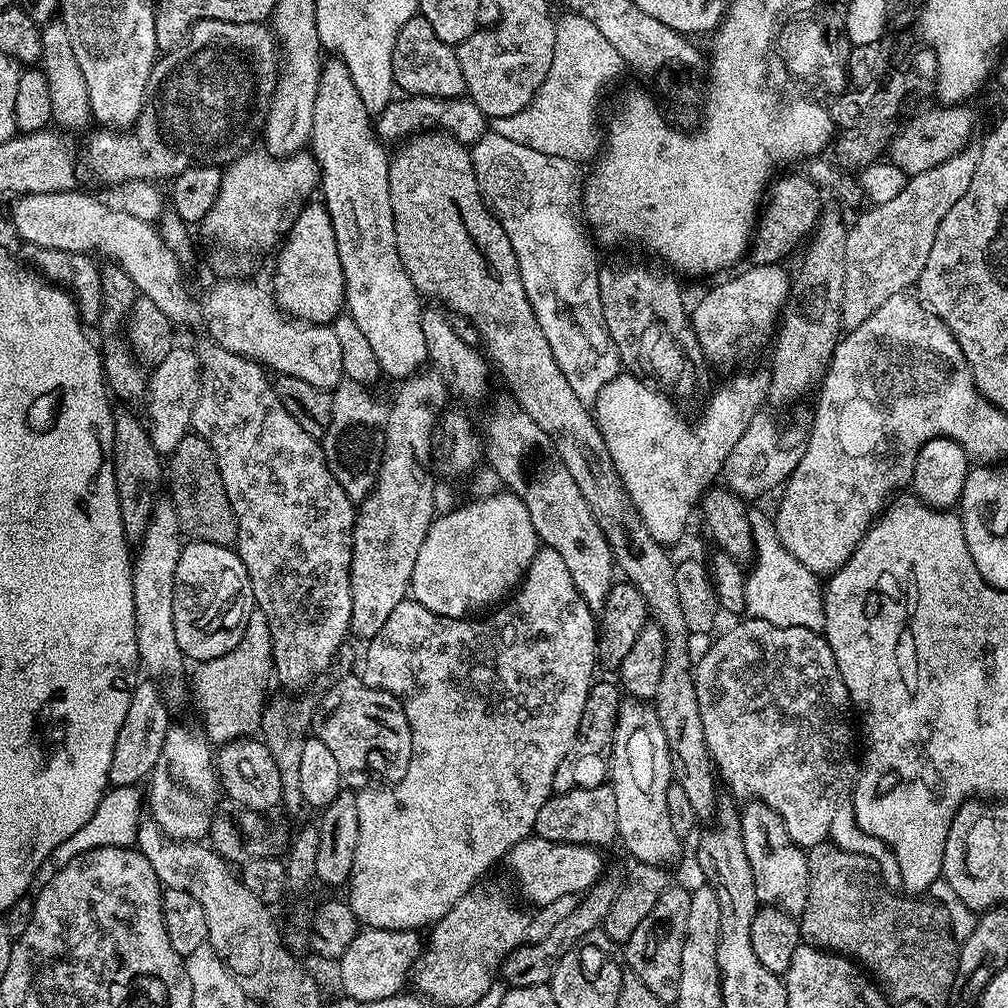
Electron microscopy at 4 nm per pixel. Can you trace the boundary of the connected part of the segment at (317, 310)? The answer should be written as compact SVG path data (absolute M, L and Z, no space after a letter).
M308 202L296 213L291 228L288 229L279 245L276 256L276 273L272 276L271 291L274 299L287 315L309 324L331 325L345 307L344 275L342 262L338 258L338 242L334 238L334 226L330 222L330 214L323 203Z

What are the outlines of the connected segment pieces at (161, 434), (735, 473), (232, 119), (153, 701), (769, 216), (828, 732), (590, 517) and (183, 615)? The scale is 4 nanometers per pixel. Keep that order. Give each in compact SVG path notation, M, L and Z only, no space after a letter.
M173 346L170 354L166 354L166 358L162 358L162 362L158 362L151 369L146 393L146 405L148 404L146 427L156 452L171 454L178 446L178 442L182 442L182 438L189 435L199 382L200 362L191 347Z
M764 410L757 412L750 426L746 426L746 434L738 438L737 445L734 446L734 450L730 450L724 463L723 483L735 496L748 502L755 501L757 499L755 496L766 495L771 488L779 489L787 481L789 474L798 466L798 462L802 462L802 454L809 434L809 429L805 425L804 428L800 424L792 424L789 428L783 428L774 417L767 416L766 413L767 411Z
M200 20L188 29L188 35L171 52L163 53L150 70L144 105L136 123L127 130L100 126L95 129L97 132L87 133L84 164L94 179L112 186L131 179L168 182L193 164L227 166L249 151L253 147L252 139L261 135L277 75L278 45L267 23Z
M151 679L143 680L133 687L130 710L126 710L126 722L122 722L122 730L118 730L118 742L114 742L114 756L110 758L108 774L108 783L112 788L130 788L139 785L139 780L147 781L154 770L154 762L158 762L158 754L162 754L162 742L166 742L170 727L169 705L164 693Z
M806 174L784 176L780 181L778 180L767 189L762 211L752 233L750 241L752 264L780 264L784 262L784 259L796 247L799 249L811 237L820 219L822 190L814 181L809 179Z
M744 618L736 623L740 622L741 624L726 629L705 650L704 657L701 660L699 657L694 664L696 693L702 714L702 730L706 734L706 746L710 750L712 760L716 763L716 770L723 787L725 784L733 792L729 793L737 801L744 802L751 798L753 801L770 806L770 810L774 810L782 818L792 842L799 848L807 850L816 844L825 843L829 839L830 822L834 822L834 813L837 812L838 806L845 803L846 797L853 787L854 777L858 772L857 757L856 760L852 757L852 716L854 720L852 699L846 690L846 682L838 670L838 662L834 662L834 654L821 633L802 629L801 626L783 628L753 618Z
M519 406L511 407L494 409L484 424L482 448L486 453L486 460L497 472L503 487L522 498L526 510L530 510L530 522L534 522L539 543L543 547L558 550L562 562L566 562L566 567L570 570L570 578L574 578L574 586L578 586L578 594L582 594L586 606L593 614L599 614L604 611L604 603L614 583L612 548L606 542L586 498L582 498L578 482L570 478L570 470L566 470L562 458L554 450L546 430L542 430L542 426L538 426L538 422L534 422L534 418L530 418L530 414L523 412Z
M201 540L185 543L180 550L178 566L174 570L174 638L189 661L213 660L238 646L248 623L248 615L254 610L250 578L240 555L231 547L211 544Z

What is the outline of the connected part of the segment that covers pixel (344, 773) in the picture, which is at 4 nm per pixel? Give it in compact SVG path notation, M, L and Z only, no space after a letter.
M359 675L348 676L340 680L324 696L324 713L314 720L315 739L326 742L326 746L338 761L341 777L347 778L349 789L359 790L369 783L368 768L384 772L385 781L395 782L403 778L412 764L412 731L410 722L404 713L401 697L393 692L383 692L380 688L370 688Z

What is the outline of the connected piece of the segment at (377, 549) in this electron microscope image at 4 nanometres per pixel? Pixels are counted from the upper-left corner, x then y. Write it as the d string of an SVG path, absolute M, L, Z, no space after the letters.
M421 370L415 372L413 376L403 377L399 381L400 389L392 396L392 404L388 408L388 420L384 423L384 448L380 451L380 468L376 471L376 485L372 488L372 493L366 497L359 505L356 513L356 524L352 527L352 561L350 562L350 586L352 587L352 626L351 635L361 636L364 642L373 640L378 634L378 630L382 630L382 626L386 622L386 618L390 618L394 606L398 606L409 595L410 585L412 583L412 571L414 570L414 561L418 559L418 550L422 550L422 542L426 538L426 534L430 530L432 521L438 515L438 492L432 489L432 476L434 472L434 433L438 428L438 421L441 419L442 413L445 411L444 403L450 400L450 393L444 384L444 379L434 370Z

